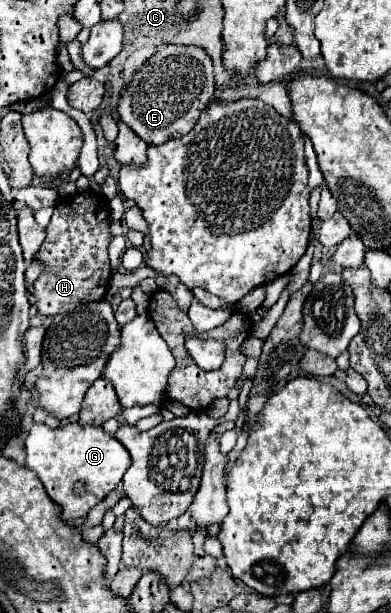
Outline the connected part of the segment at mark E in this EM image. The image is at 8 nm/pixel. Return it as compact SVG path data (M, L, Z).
M166 44L144 64L134 80L126 86L118 102L120 120L128 124L146 144L164 144L166 140L188 134L198 122L200 112L214 98L214 64L210 54L200 46Z

